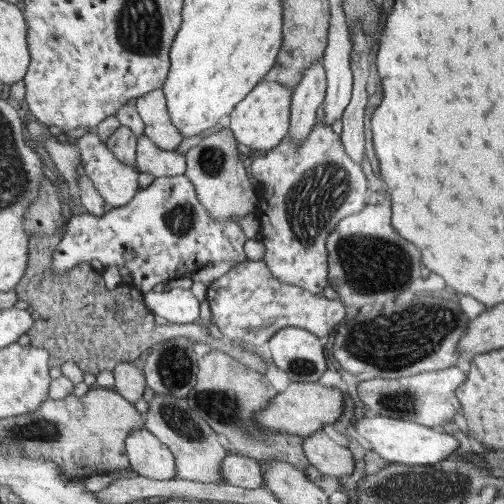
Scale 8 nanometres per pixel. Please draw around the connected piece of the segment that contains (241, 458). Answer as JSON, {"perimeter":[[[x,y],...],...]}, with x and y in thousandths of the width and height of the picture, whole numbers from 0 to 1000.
{"perimeter":[[[456,899],[442,917],[442,950],[472,966],[518,968],[524,964],[520,917],[472,899]]]}

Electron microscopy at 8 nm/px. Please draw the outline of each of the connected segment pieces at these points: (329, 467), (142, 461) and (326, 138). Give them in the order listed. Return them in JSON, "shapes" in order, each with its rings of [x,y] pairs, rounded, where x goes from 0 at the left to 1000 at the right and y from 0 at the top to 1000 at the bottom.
{"shapes":[[[[643,851],[603,869],[603,897],[615,921],[639,942],[677,950],[704,937],[704,903],[698,889],[669,881]]],[[[280,849],[250,875],[258,925],[276,942],[304,952],[339,952],[351,946],[349,905],[333,881],[319,877],[304,857]]],[[[633,242],[597,288],[585,288],[577,270],[565,272],[558,284],[530,300],[526,310],[502,313],[498,325],[502,353],[522,365],[522,389],[510,415],[520,454],[510,474],[526,488],[522,514],[550,554],[565,563],[585,563],[619,583],[639,585],[653,567],[653,466],[677,437],[710,423],[726,407],[728,353],[714,325],[690,310],[679,286],[679,266],[661,262],[657,250],[645,250],[645,242]]]]}

